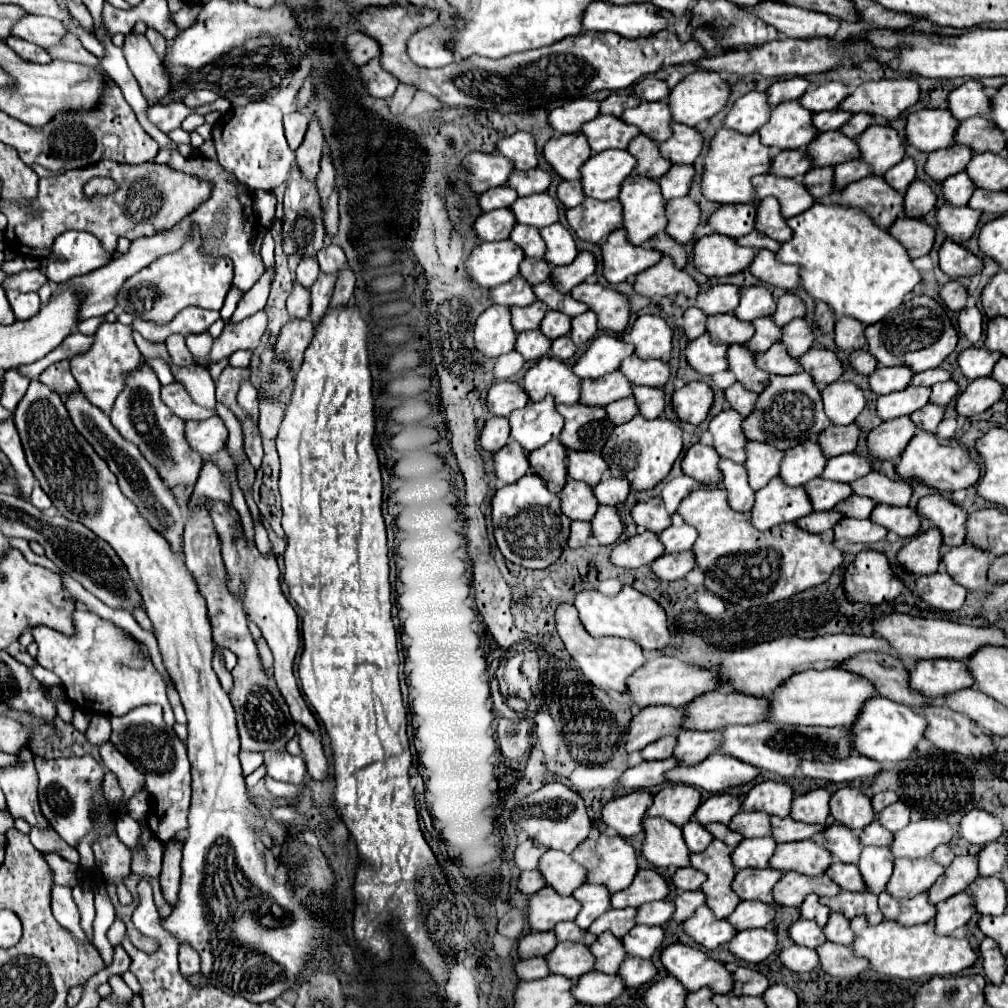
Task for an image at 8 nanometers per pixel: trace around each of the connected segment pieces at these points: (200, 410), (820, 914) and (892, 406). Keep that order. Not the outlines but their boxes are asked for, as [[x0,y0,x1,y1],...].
[[161,382,213,420],[799,894,829,926],[877,386,929,420]]

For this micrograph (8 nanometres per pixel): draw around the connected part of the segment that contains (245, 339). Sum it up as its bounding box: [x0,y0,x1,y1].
[201,310,267,366]

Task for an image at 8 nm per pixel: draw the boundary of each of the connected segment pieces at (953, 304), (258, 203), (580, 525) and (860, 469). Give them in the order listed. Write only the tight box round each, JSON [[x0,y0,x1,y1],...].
[[939,280,969,312],[255,192,277,228],[569,522,591,548],[821,454,871,482]]

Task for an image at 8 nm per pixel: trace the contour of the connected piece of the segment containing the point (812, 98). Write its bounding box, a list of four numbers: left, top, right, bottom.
[799,82,849,112]

